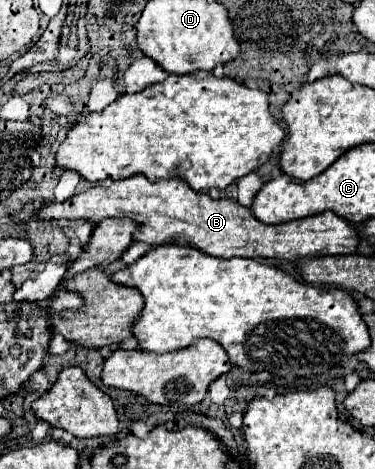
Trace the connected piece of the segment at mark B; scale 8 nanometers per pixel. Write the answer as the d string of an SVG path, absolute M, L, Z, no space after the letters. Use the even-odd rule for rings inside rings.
M133 175L123 181L113 181L109 187L91 187L75 197L71 197L65 203L49 203L45 207L35 209L33 203L25 205L23 211L19 211L17 219L27 219L31 215L39 215L43 219L85 219L93 223L101 223L105 217L129 217L133 221L141 223L141 229L135 233L137 241L145 241L151 247L165 245L165 243L177 243L177 245L191 245L201 249L207 255L213 257L273 257L273 259L285 259L285 261L299 261L307 257L323 257L323 255L351 255L359 247L359 233L353 223L347 219L335 215L333 211L319 213L315 217L305 217L297 221L287 221L281 225L265 225L255 219L253 211L231 201L231 199L211 199L207 193L195 193L185 181L181 179L169 179L169 181L155 181L151 183L143 175Z

